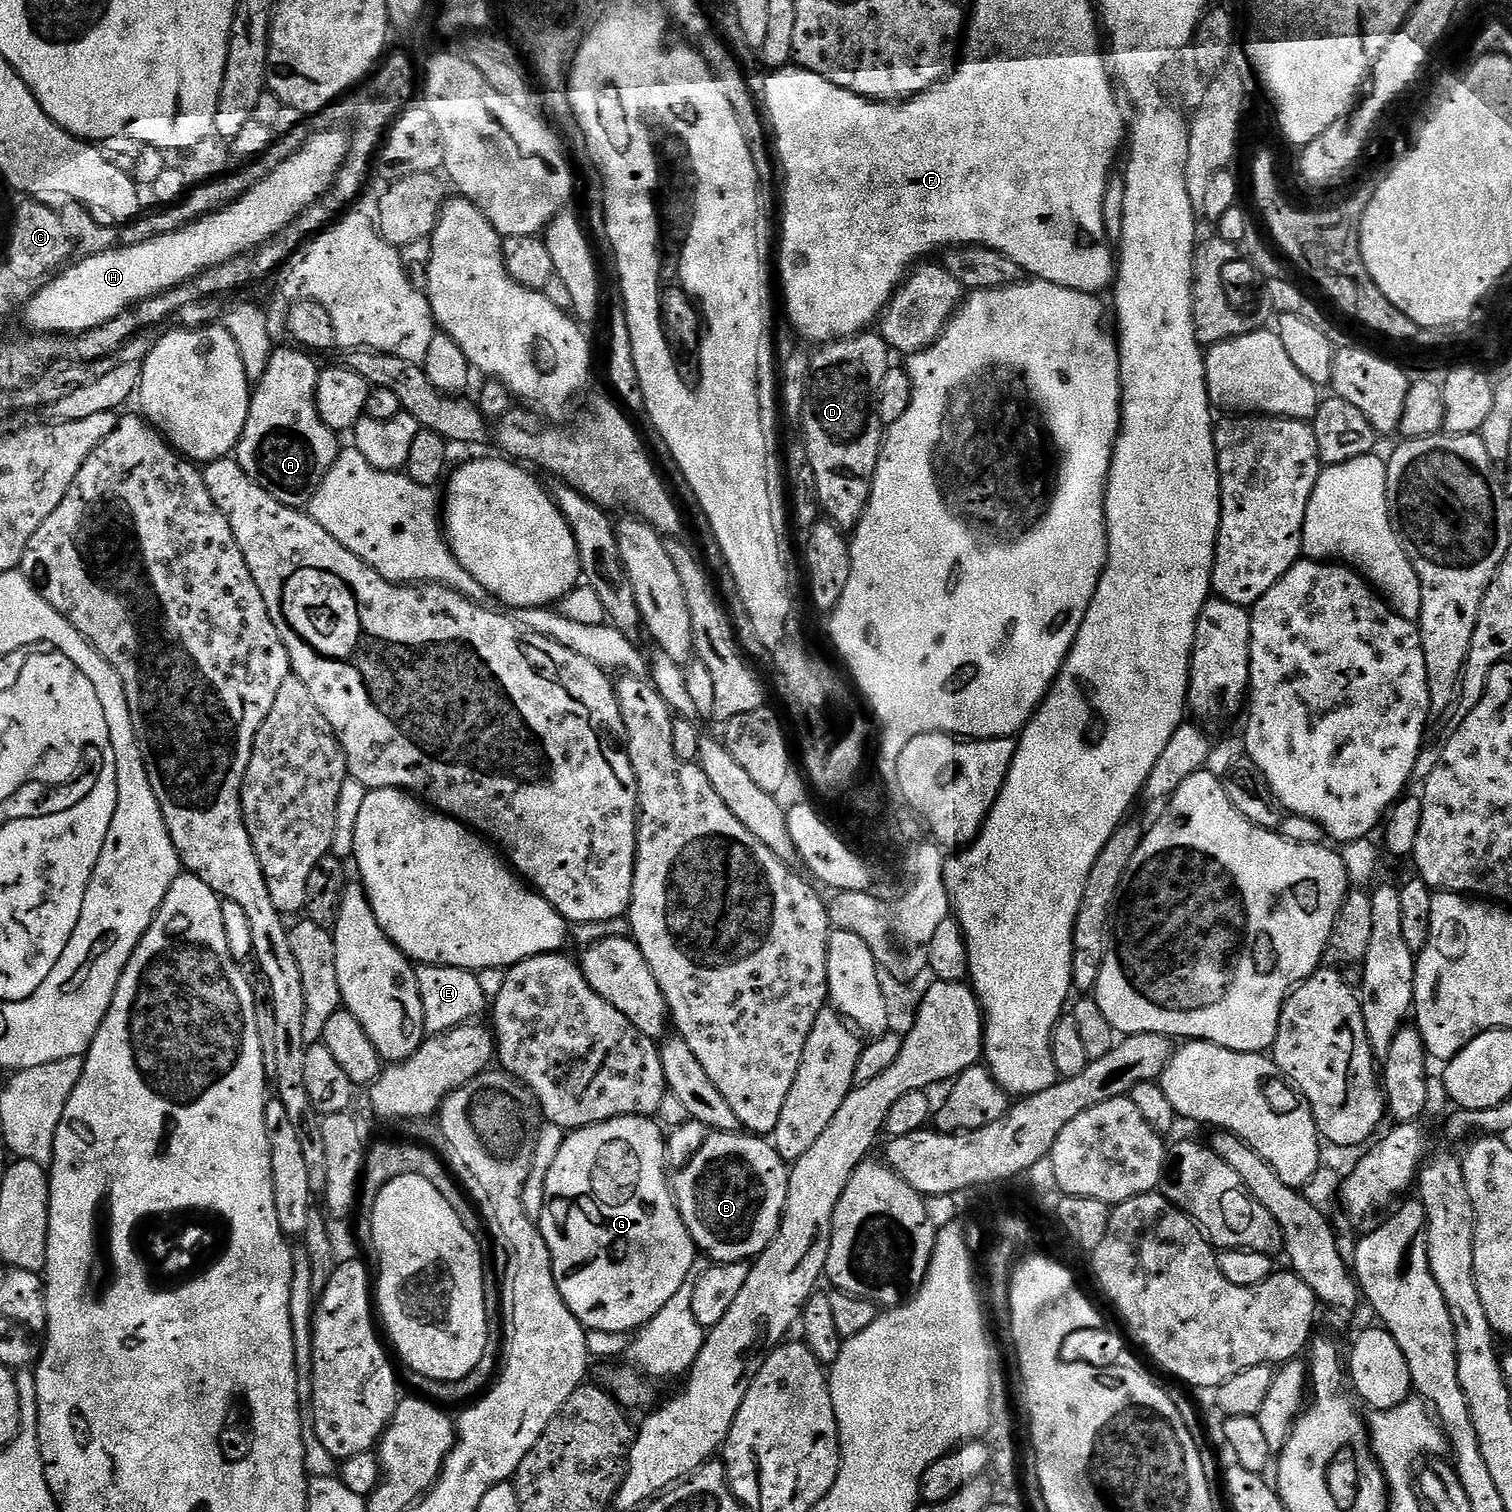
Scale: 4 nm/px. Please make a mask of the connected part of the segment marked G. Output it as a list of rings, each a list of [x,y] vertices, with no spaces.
[[[623,1116],[606,1122],[598,1122],[594,1126],[586,1126],[569,1131],[562,1142],[562,1148],[558,1150],[558,1158],[554,1158],[554,1166],[546,1174],[546,1194],[544,1205],[538,1217],[538,1227],[546,1246],[552,1255],[552,1269],[556,1275],[556,1285],[566,1302],[568,1309],[578,1318],[578,1322],[584,1325],[588,1332],[626,1332],[635,1333],[644,1325],[651,1322],[656,1314],[662,1310],[670,1298],[678,1293],[682,1284],[686,1282],[686,1276],[690,1266],[698,1255],[696,1243],[686,1230],[686,1226],[680,1217],[680,1211],[676,1208],[676,1199],[672,1196],[670,1176],[664,1173],[666,1165],[666,1136],[660,1133],[655,1119],[646,1116]]]

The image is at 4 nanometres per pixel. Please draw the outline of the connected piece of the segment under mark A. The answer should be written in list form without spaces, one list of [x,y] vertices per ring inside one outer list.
[[[277,347],[273,351],[266,372],[260,380],[255,381],[251,389],[252,401],[248,407],[246,426],[240,435],[240,443],[236,446],[234,459],[242,466],[242,470],[266,494],[278,498],[288,508],[303,509],[314,498],[318,486],[326,478],[326,474],[334,466],[342,444],[338,442],[337,433],[322,422],[316,405],[316,387],[320,377],[320,368],[313,357],[299,347]]]

